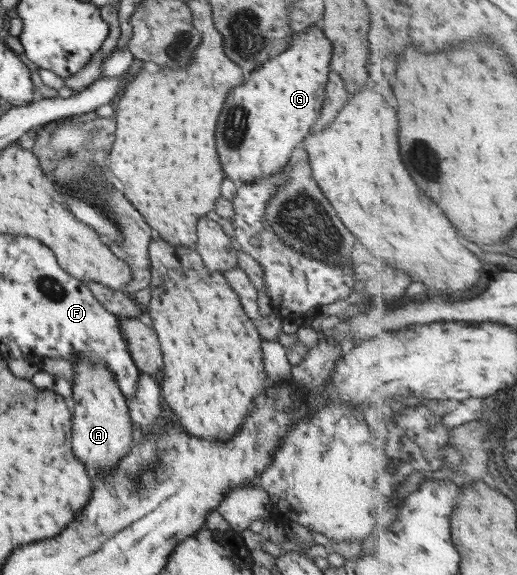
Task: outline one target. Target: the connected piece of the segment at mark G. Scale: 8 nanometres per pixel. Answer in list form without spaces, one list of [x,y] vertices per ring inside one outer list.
[[[316,23],[303,32],[292,32],[287,50],[259,64],[243,84],[227,92],[215,126],[223,177],[236,184],[251,183],[287,167],[293,149],[301,145],[323,106],[329,58],[331,43]]]

